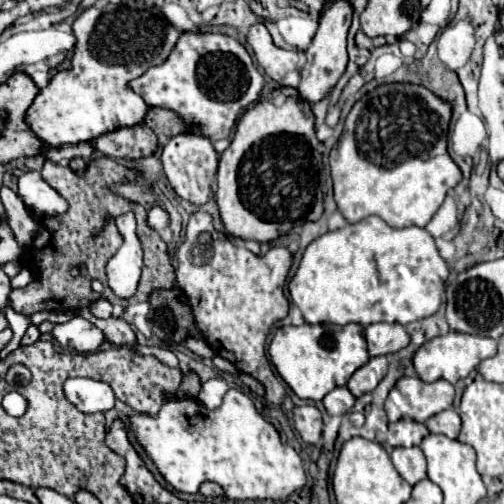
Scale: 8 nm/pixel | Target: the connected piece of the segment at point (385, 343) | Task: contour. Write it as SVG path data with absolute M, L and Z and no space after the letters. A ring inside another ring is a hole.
M388 322L370 324L364 328L364 334L370 356L392 354L408 346L408 332L402 324L388 324Z

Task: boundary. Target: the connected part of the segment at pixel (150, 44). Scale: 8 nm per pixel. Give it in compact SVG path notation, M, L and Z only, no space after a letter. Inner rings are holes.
M112 4L84 10L72 30L76 36L72 68L56 72L26 110L26 124L48 148L90 142L100 134L140 124L148 106L130 90L128 82L150 66L162 64L180 38L164 16Z

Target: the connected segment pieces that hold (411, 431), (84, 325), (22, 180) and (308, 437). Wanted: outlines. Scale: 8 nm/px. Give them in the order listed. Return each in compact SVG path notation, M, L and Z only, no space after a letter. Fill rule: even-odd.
M398 420L398 422L388 424L388 444L394 448L418 446L426 434L428 434L426 424L420 424L414 420Z
M72 318L64 324L54 324L52 336L60 346L72 348L82 354L96 352L104 342L102 330L92 326L86 318Z
M42 154L24 158L24 166L26 172L18 178L18 194L24 204L40 216L64 214L68 210L67 202L40 176Z
M316 406L294 408L294 426L306 444L316 444L322 436L322 414Z

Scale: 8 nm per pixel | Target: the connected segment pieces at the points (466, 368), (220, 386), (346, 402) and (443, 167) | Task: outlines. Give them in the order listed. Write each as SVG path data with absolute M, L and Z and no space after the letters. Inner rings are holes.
M450 330L448 334L440 338L432 338L432 342L426 342L424 346L420 346L420 350L416 350L414 368L424 382L434 382L444 378L450 384L456 384L460 378L466 378L484 358L492 358L492 354L496 354L496 340Z
M220 378L216 380L208 380L202 384L200 388L200 394L198 394L198 400L208 408L208 410L216 410L222 406L222 398L224 394L228 392L228 384Z
M346 386L334 388L332 392L328 392L324 396L324 408L330 416L342 416L342 414L350 412L354 402L356 402L356 398L352 396L352 392Z
M392 82L362 96L346 116L344 132L330 154L334 200L344 218L348 222L360 222L368 216L380 216L392 228L424 228L444 202L448 190L462 180L458 164L448 154L450 118L452 106L420 84Z

